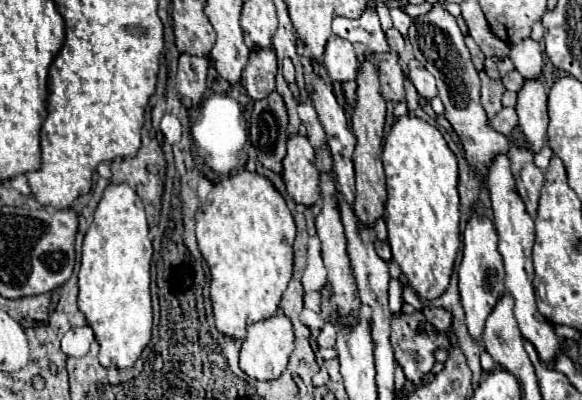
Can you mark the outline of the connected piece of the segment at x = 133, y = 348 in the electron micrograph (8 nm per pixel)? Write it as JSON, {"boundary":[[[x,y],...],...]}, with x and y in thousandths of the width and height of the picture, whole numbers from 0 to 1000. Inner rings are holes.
{"boundary":[[[218,458],[184,463],[143,598],[136,678],[136,773],[146,783],[149,813],[174,863],[170,903],[180,918],[225,918],[259,848],[259,633],[256,563],[242,493]]]}

